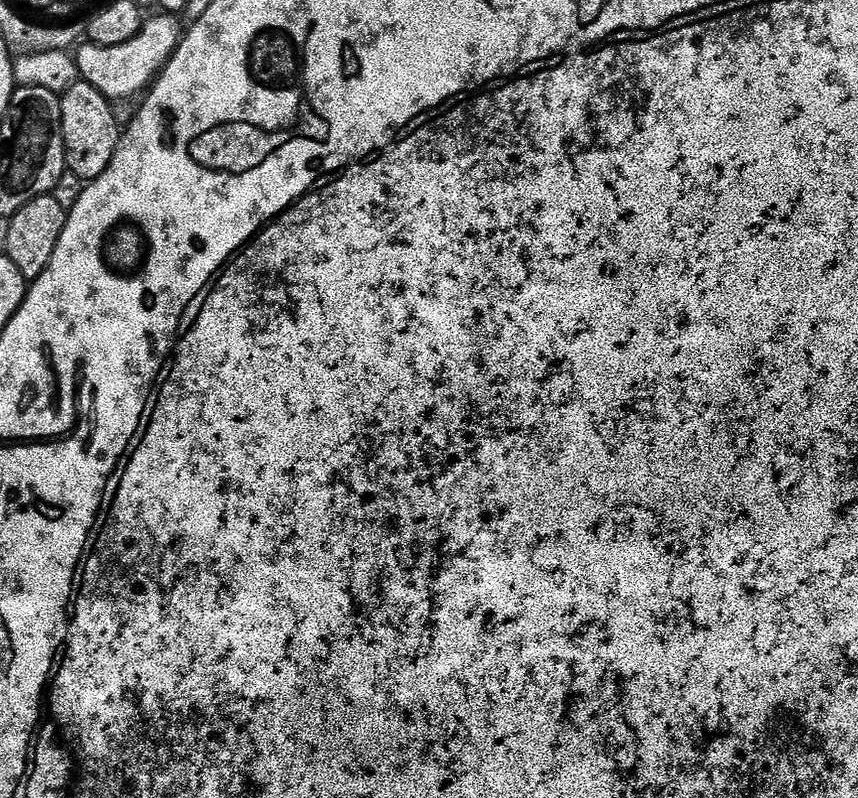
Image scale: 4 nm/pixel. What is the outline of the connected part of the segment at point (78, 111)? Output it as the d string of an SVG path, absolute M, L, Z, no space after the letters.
M77 79L60 96L62 110L62 134L64 135L64 158L67 171L78 174L85 182L97 180L110 166L114 150L122 135L122 124L116 121L113 101L107 100L94 86L85 80Z

